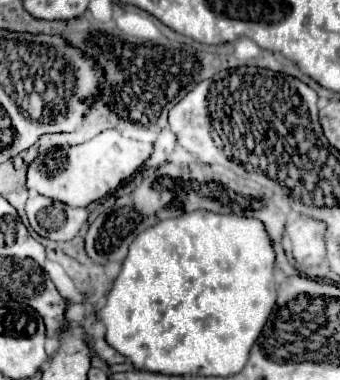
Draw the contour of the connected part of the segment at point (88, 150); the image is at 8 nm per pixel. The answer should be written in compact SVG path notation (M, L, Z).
M105 130L93 140L71 146L55 148L39 156L27 172L27 188L35 188L39 194L59 200L67 206L89 206L91 202L115 192L119 184L131 180L131 176L147 162L153 152L153 144L143 144L121 136L117 130Z

